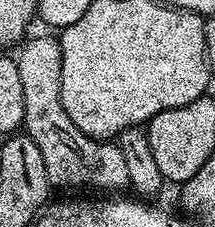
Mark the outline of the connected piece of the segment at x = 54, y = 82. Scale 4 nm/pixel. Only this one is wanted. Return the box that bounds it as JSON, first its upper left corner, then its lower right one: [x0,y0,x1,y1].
[17,35,129,194]

